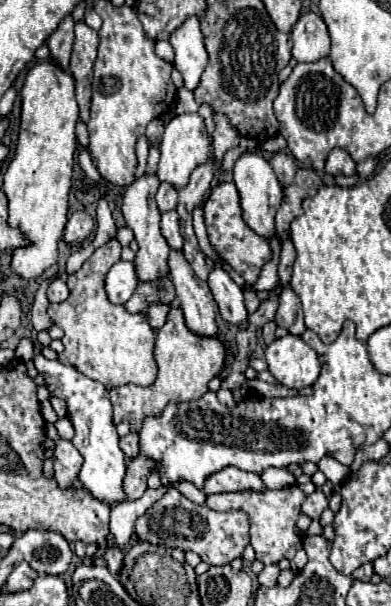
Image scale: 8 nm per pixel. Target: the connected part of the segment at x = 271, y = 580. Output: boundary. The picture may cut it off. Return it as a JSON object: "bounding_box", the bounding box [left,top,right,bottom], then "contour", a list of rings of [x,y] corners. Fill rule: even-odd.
{"bounding_box":[257,564,279,586],"contour":[[[269,564],[261,570],[261,574],[257,576],[259,578],[259,584],[261,586],[275,586],[277,584],[277,576],[279,576],[279,566],[277,564]]]}

